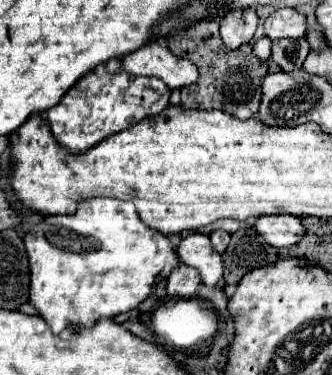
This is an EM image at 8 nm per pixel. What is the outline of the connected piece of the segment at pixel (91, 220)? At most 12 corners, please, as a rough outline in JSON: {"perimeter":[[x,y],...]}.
{"perimeter":[[132,201],[24,237],[54,333],[136,309],[180,263]]}

